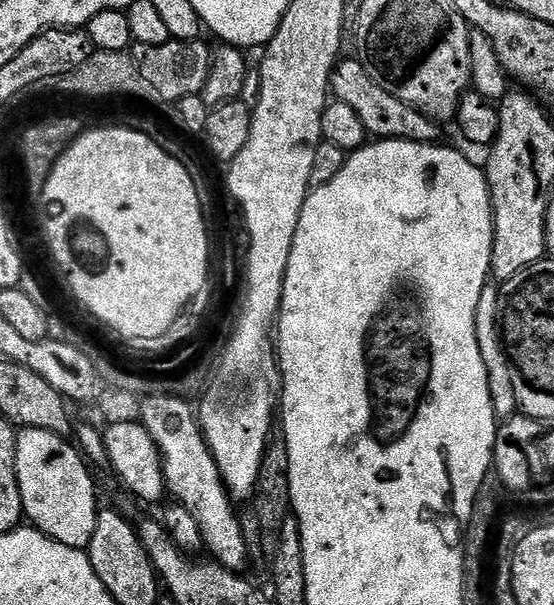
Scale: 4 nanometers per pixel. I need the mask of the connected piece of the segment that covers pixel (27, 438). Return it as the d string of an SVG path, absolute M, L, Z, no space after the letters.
M31 427L18 431L16 477L25 518L48 538L75 549L89 548L100 510L90 472L78 447L63 436Z

